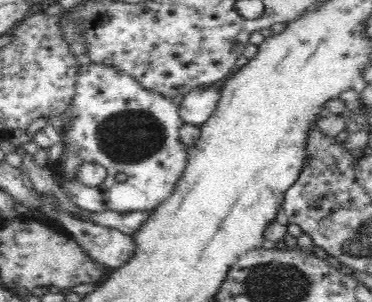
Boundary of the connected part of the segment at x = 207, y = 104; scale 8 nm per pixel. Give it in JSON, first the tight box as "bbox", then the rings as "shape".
{"bbox":[178,84,221,127],"shape":[[[220,84],[193,89],[185,95],[178,106],[181,120],[185,124],[201,127],[215,113],[219,99],[221,99]]]}

